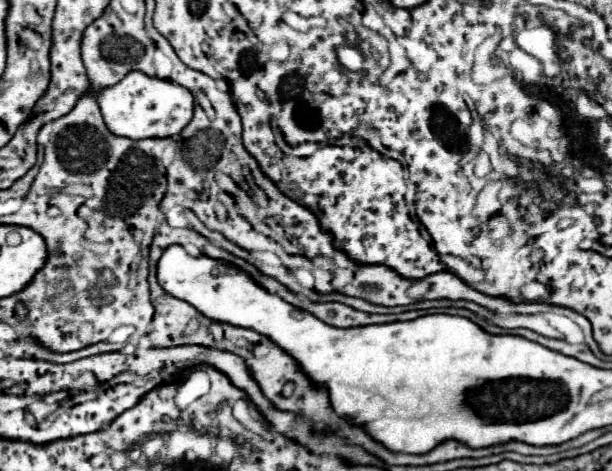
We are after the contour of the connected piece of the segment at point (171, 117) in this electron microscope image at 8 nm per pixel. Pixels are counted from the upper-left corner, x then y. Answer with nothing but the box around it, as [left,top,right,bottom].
[98,71,192,139]

